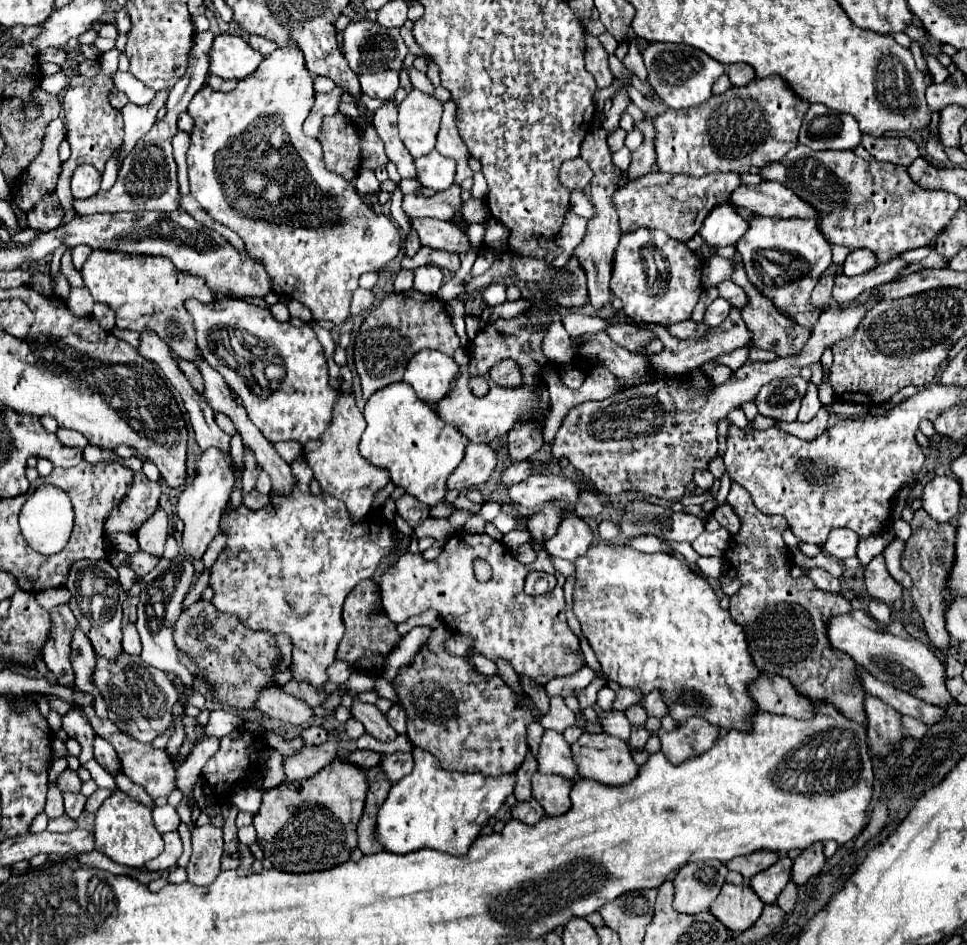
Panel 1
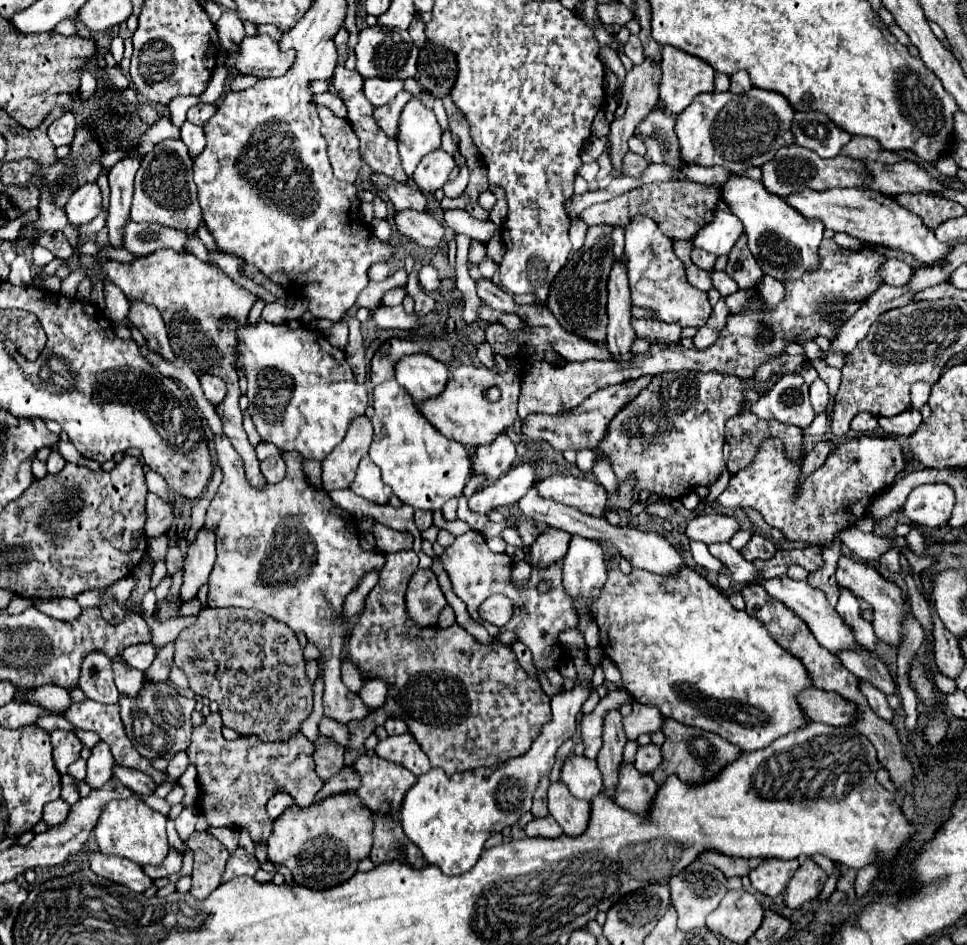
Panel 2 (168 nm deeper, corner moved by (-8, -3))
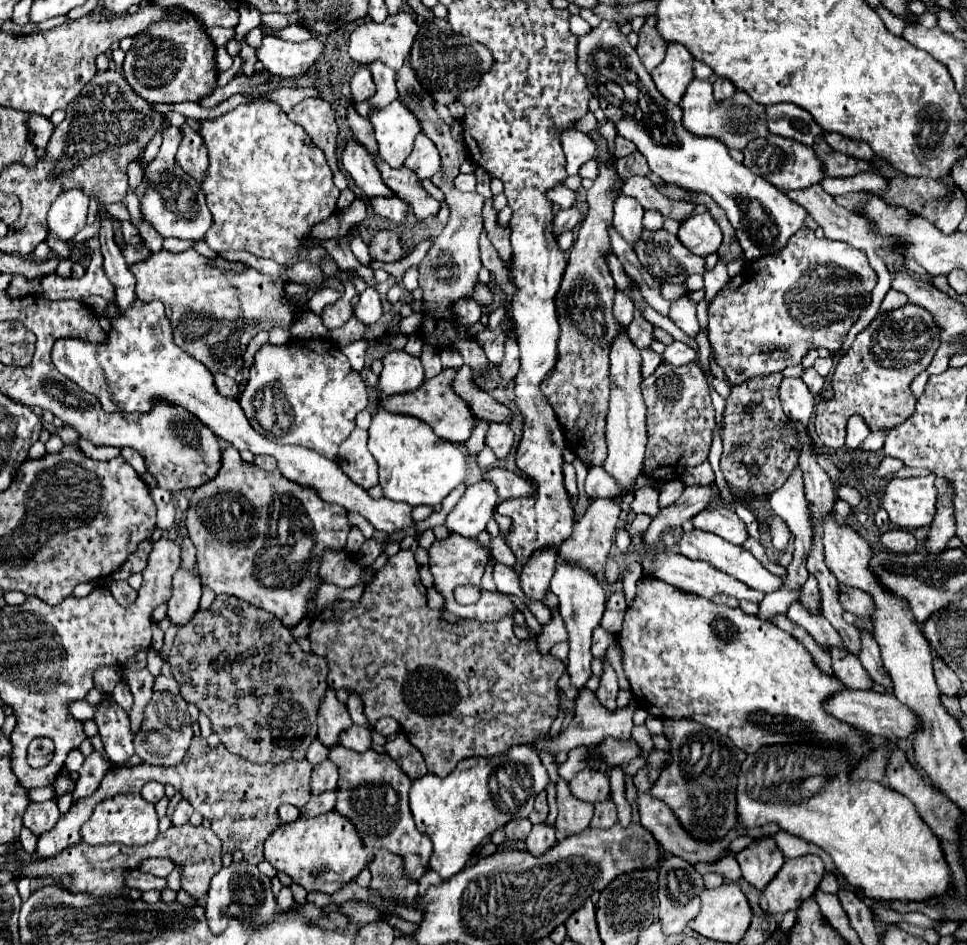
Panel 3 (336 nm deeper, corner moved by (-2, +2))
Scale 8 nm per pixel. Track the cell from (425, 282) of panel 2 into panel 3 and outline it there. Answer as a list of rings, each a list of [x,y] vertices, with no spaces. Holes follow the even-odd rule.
[[[413,265],[407,269],[407,273],[403,275],[403,285],[409,289],[409,291],[415,291],[419,287],[419,267]]]

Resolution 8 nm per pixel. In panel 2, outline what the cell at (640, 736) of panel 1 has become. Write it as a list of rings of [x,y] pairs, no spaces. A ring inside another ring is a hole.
[[[655,744],[639,746],[637,760],[635,760],[635,768],[639,768],[639,772],[653,774],[659,768],[661,762],[663,762],[663,756],[661,756],[661,748],[659,746],[655,746]]]

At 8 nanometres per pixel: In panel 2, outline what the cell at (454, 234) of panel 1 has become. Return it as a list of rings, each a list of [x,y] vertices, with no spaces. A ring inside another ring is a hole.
[[[395,212],[395,228],[403,236],[425,248],[433,248],[443,240],[443,224],[437,222],[429,212]]]

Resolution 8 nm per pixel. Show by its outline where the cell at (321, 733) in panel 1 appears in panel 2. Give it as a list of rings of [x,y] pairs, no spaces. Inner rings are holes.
[[[327,742],[327,744],[319,744],[315,746],[315,764],[317,764],[317,776],[327,782],[331,780],[343,766],[343,746],[335,744],[335,742]]]

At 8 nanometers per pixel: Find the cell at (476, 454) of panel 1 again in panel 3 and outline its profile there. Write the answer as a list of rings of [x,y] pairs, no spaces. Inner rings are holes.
[[[491,423],[489,425],[487,437],[485,437],[485,445],[493,449],[493,453],[495,453],[497,459],[507,457],[507,453],[513,447],[513,441],[515,441],[513,439],[513,431],[509,429],[507,423]]]

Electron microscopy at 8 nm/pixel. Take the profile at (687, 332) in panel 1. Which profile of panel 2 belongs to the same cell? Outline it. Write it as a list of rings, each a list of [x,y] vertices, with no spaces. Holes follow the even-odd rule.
[[[633,320],[633,330],[637,338],[649,342],[679,342],[681,330],[677,324],[667,324],[663,320]]]

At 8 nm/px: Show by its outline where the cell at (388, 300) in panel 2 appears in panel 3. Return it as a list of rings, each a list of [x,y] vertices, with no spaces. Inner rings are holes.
[[[367,287],[363,293],[361,293],[361,299],[353,311],[365,325],[373,325],[381,319],[383,315],[383,301],[381,301],[381,295],[375,287]]]

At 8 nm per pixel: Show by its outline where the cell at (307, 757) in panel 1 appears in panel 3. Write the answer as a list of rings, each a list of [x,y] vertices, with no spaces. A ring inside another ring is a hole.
[[[401,549],[389,557],[377,575],[365,585],[357,603],[331,603],[311,623],[311,649],[329,661],[329,685],[347,687],[359,693],[365,703],[365,717],[371,727],[381,717],[399,721],[409,741],[423,753],[429,773],[447,777],[465,757],[493,757],[513,745],[531,745],[549,733],[559,713],[557,679],[567,671],[565,663],[541,655],[535,639],[519,641],[513,635],[513,619],[497,623],[477,623],[469,619],[453,621],[445,609],[429,609],[425,587],[419,581],[417,561],[411,549]]]

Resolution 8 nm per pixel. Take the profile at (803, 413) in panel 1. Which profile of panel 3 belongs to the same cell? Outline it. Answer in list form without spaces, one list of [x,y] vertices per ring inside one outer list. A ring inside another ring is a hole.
[[[811,367],[811,369],[807,369],[803,375],[801,375],[801,379],[805,381],[805,385],[809,387],[809,391],[813,393],[813,395],[821,395],[821,391],[823,391],[823,387],[825,387],[825,379],[821,377],[821,375],[817,375],[817,371]]]

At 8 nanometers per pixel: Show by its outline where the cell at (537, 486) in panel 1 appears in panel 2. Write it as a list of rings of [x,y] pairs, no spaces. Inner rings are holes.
[[[549,476],[535,484],[541,496],[551,498],[555,502],[573,506],[585,514],[603,516],[607,492],[605,488],[589,478],[575,478],[575,476]]]

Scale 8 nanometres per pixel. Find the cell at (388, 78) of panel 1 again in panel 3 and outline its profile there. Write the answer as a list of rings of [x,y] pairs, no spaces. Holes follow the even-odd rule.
[[[359,69],[351,77],[351,97],[353,97],[353,101],[371,99],[373,91],[375,91],[375,83],[373,83],[371,71],[369,69]]]

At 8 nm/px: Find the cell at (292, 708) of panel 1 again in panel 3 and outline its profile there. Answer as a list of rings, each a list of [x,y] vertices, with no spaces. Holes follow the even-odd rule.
[[[351,725],[349,729],[345,729],[341,735],[339,735],[339,743],[347,749],[353,749],[353,751],[367,751],[371,747],[371,729],[369,727],[363,727],[363,725]]]

